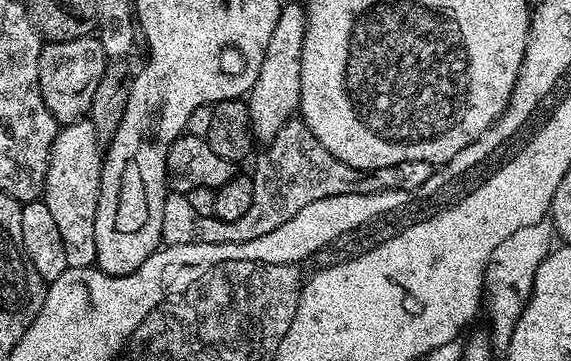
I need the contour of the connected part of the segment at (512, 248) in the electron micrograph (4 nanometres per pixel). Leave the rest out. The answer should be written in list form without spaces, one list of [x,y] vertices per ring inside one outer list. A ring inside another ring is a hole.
[[[545,220],[538,224],[530,224],[526,228],[518,228],[518,232],[514,232],[510,236],[506,236],[506,240],[502,240],[502,244],[498,244],[498,248],[494,248],[494,252],[490,256],[486,271],[486,314],[488,310],[488,318],[492,321],[492,334],[500,341],[500,344],[507,344],[512,339],[512,333],[522,316],[524,306],[528,303],[528,297],[532,295],[534,276],[538,272],[542,260],[547,258],[553,249],[552,238],[554,239],[554,227],[551,221]]]

